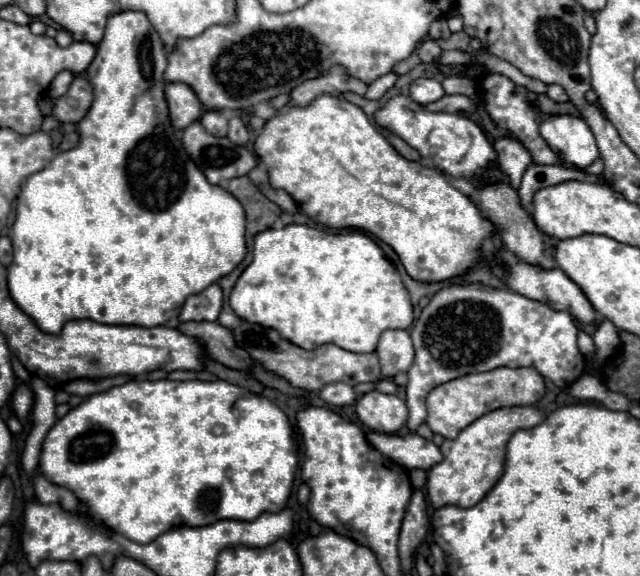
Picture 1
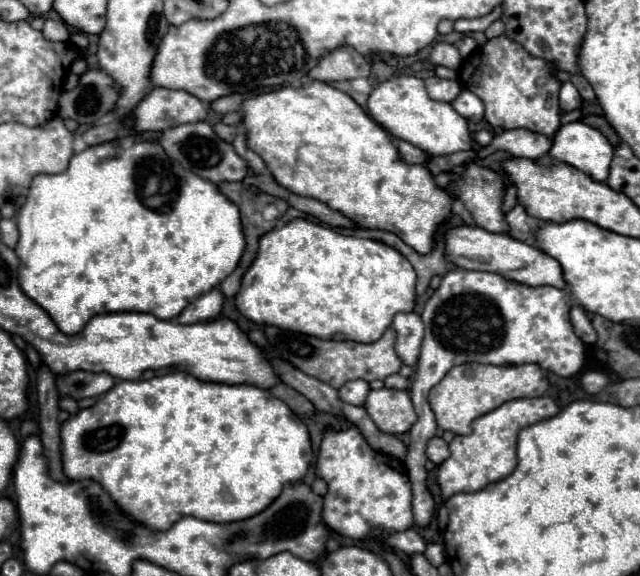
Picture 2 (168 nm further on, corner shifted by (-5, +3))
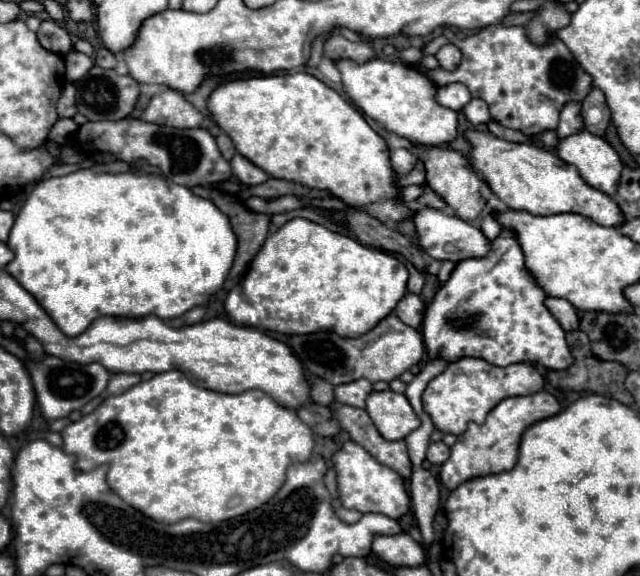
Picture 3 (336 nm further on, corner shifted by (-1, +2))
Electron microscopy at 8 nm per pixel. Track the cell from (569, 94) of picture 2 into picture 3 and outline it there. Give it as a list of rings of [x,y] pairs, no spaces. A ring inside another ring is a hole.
[[[569,102],[565,104],[565,108],[561,110],[561,120],[557,126],[557,136],[559,140],[573,136],[577,132],[583,130],[583,120],[581,120],[581,104],[579,102]]]

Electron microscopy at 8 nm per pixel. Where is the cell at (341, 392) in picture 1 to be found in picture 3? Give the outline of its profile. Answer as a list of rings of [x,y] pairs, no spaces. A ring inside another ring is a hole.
[[[355,380],[349,384],[339,384],[335,388],[335,400],[341,404],[355,406],[355,408],[365,408],[365,400],[371,390],[373,390],[373,384],[369,380]]]

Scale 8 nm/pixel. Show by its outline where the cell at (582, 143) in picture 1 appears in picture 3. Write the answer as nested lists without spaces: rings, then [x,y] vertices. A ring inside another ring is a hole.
[[[583,130],[561,140],[557,146],[557,156],[577,166],[581,178],[589,186],[605,192],[607,196],[617,194],[623,162],[607,140]]]

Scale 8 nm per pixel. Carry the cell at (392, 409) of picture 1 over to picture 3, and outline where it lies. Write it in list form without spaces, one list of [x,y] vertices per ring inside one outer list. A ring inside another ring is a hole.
[[[393,390],[371,392],[365,410],[385,440],[403,440],[421,424],[405,394]]]

